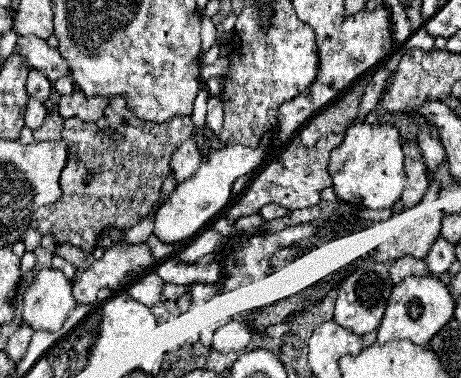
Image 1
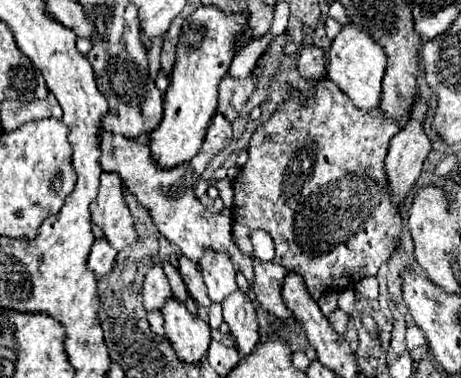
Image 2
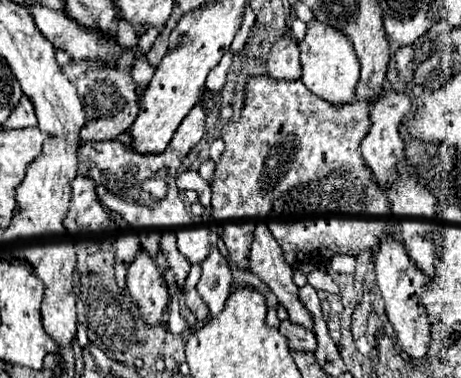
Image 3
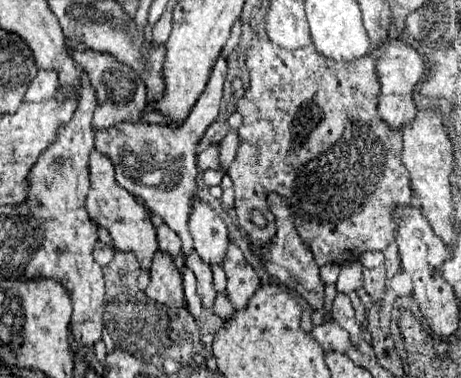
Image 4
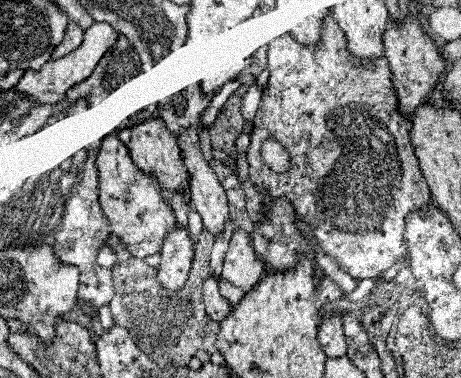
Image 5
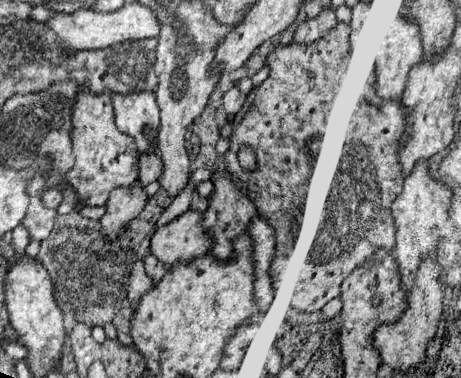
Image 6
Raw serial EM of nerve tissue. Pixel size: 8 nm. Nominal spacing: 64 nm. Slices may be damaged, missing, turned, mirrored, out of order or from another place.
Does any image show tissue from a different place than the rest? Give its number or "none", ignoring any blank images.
1

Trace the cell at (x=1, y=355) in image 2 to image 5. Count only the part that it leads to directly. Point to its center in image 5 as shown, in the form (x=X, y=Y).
(x=29, y=287)

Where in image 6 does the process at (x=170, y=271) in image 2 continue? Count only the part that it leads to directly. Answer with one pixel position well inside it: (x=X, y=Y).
(x=150, y=167)

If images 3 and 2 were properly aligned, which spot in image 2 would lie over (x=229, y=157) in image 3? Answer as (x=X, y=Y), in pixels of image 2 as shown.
(x=258, y=157)

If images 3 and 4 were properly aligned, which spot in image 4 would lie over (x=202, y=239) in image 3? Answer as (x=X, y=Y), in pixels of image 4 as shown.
(x=220, y=250)

